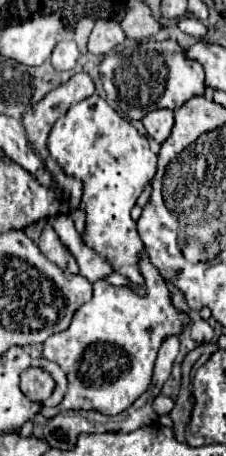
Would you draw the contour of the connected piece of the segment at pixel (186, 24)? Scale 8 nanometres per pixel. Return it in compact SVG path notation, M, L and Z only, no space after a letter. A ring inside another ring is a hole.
M183 17L177 21L178 27L186 34L194 37L204 37L207 34L206 26L193 17Z

